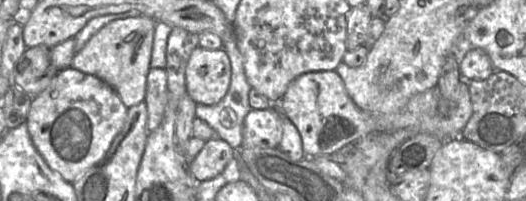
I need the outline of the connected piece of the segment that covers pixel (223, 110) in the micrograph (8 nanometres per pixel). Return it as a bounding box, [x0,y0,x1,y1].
[195,30,252,149]

